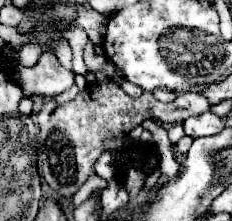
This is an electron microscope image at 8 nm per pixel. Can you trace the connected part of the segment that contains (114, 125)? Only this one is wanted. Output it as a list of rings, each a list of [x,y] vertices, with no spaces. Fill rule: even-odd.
[[[115,80],[95,82],[87,84],[85,92],[79,94],[73,102],[67,104],[55,104],[55,100],[47,100],[39,112],[39,160],[37,168],[43,174],[49,188],[63,196],[71,198],[81,184],[91,176],[95,160],[105,152],[103,136],[105,130],[111,134],[129,132],[137,124],[141,124],[145,118],[155,118],[161,122],[183,122],[189,116],[201,116],[211,110],[209,100],[201,96],[201,92],[181,92],[173,102],[163,104],[159,102],[153,92],[143,92],[141,98],[131,98],[125,94],[125,90]],[[71,150],[73,150],[73,168],[71,168]]]

